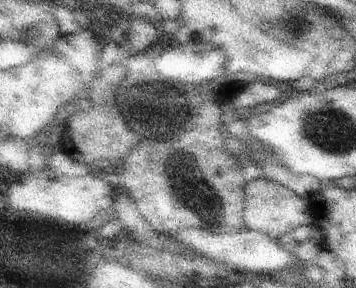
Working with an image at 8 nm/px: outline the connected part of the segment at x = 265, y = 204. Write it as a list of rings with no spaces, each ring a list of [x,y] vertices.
[[[267,177],[253,179],[246,183],[244,201],[245,229],[259,231],[278,239],[284,234],[292,233],[298,226],[307,225],[309,228],[315,226],[309,199],[301,198],[294,190]]]

